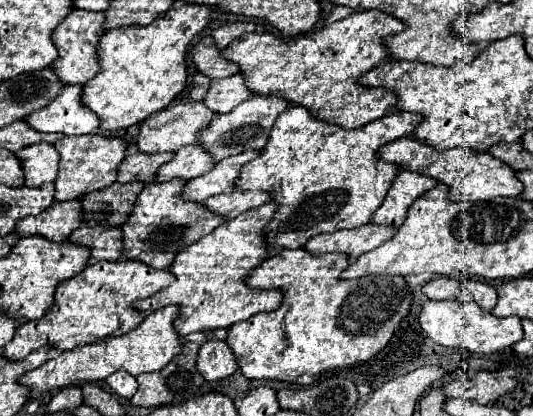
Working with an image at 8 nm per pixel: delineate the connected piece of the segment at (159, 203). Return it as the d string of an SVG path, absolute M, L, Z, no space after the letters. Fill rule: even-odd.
M169 181L169 183L147 183L139 193L129 219L121 225L123 231L123 255L121 259L141 261L153 269L169 269L175 253L193 241L199 241L203 235L211 233L223 219L219 215L209 213L199 203L183 201L181 189L185 181Z

